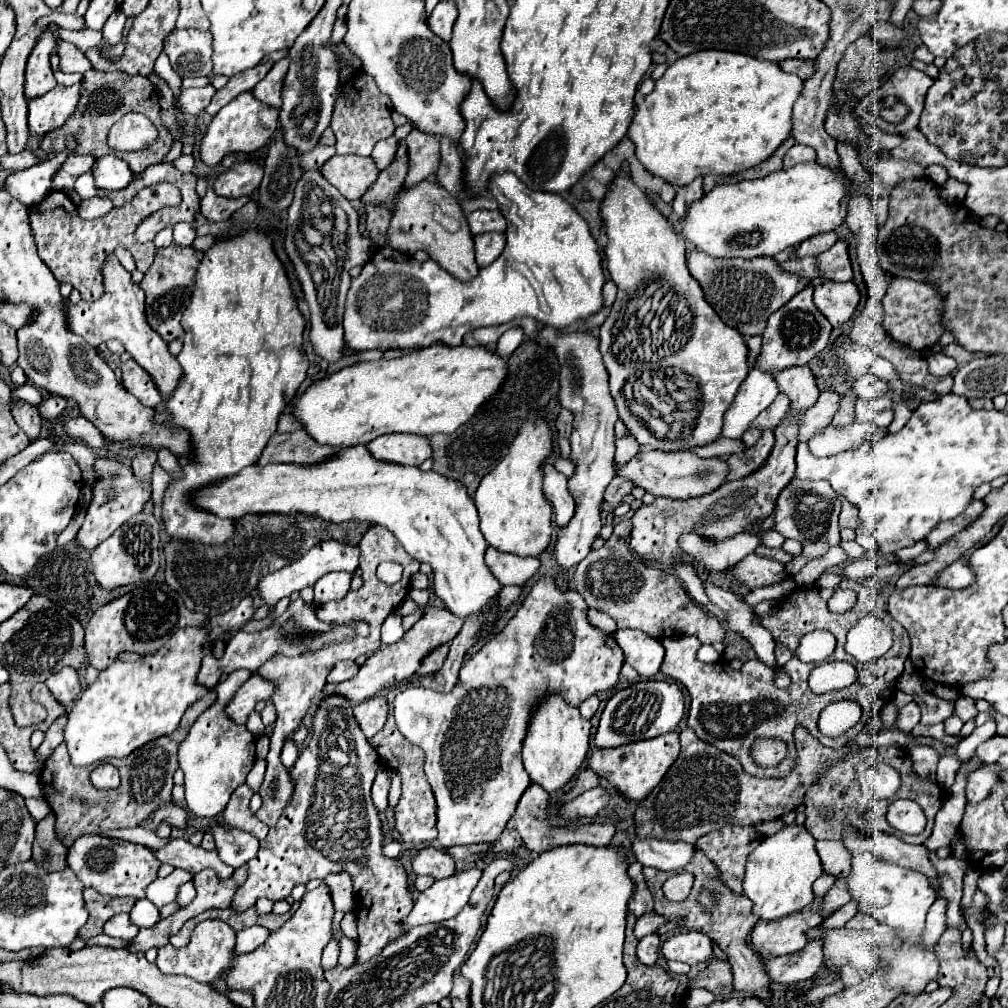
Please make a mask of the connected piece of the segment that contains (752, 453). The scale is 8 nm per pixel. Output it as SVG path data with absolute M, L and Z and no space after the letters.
M768 428L762 432L760 440L752 448L746 448L744 452L728 458L728 464L732 466L732 474L728 474L728 480L736 480L748 476L752 470L758 470L758 466L762 466L762 462L768 458L772 446L774 446L774 430Z

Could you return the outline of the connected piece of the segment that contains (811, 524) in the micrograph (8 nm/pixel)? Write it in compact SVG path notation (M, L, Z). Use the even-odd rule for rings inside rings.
M792 478L790 484L780 492L774 508L774 530L786 538L802 540L802 546L804 546L804 554L784 566L784 572L788 576L798 574L806 562L822 556L828 548L840 544L840 528L838 528L840 508L842 508L842 502L826 480Z

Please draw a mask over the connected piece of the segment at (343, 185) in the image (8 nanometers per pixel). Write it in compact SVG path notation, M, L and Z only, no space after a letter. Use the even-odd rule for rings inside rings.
M332 156L320 172L350 202L360 200L380 174L372 158L360 156Z

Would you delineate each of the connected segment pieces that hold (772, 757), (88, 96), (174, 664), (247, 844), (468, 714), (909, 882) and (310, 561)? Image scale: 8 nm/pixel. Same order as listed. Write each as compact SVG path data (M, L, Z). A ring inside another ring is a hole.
M760 740L754 744L752 756L760 766L774 766L780 764L780 760L784 760L786 746L776 740Z
M88 70L82 78L80 88L80 104L78 110L68 118L60 130L54 130L42 138L40 149L50 152L60 152L64 148L66 136L74 134L78 140L78 152L84 150L84 154L92 154L96 158L108 154L106 150L106 136L112 124L122 118L126 112L140 112L152 120L152 124L158 128L158 146L148 146L146 150L160 150L158 154L164 158L168 150L172 148L172 136L160 122L160 106L158 106L158 92L144 76L128 76L122 72L96 72Z
M244 598L236 608L228 610L220 618L208 618L208 622L212 622L212 634L200 634L200 630L184 628L172 634L160 652L146 656L142 662L118 660L102 670L68 712L64 742L72 764L90 766L102 762L104 758L126 758L146 742L172 734L186 708L206 694L202 686L196 686L200 660L206 654L212 654L218 638L222 638L228 630L230 634L236 634L252 618L252 614L252 598ZM200 642L210 642L208 650L200 650Z
M206 826L204 832L212 832L214 842L216 842L216 850L220 854L220 858L232 866L232 868L240 868L244 866L248 860L252 860L256 856L258 850L258 840L248 834L242 832L238 828L230 828L230 826Z
M544 576L534 584L516 616L464 662L460 680L452 692L410 686L394 698L394 720L400 734L420 746L426 754L424 768L438 804L438 842L444 848L494 842L506 828L520 796L530 786L530 776L522 766L520 750L532 708L544 694L562 692L572 706L578 706L584 698L610 690L618 682L624 652L618 642L608 642L608 634L596 630L586 620L586 612L588 606L578 592L568 590L562 594L554 586L554 578Z
M864 852L852 856L852 870L846 882L852 900L858 902L858 908L864 914L870 914L878 924L894 928L896 938L902 942L898 948L880 948L878 952L876 972L882 976L886 988L896 990L898 994L922 994L928 982L938 980L940 968L936 954L926 952L922 944L926 912L936 900L936 892L932 892L928 880L922 874L916 874L908 868L900 868L886 860L878 860L870 852Z
M320 542L320 546L308 550L308 554L304 554L304 558L292 562L284 570L266 574L256 586L258 596L264 600L268 610L274 610L276 604L282 598L290 598L292 592L300 592L306 586L314 586L328 572L334 572L334 570L356 570L358 568L358 556L360 556L360 548L358 546L340 546L340 542Z

